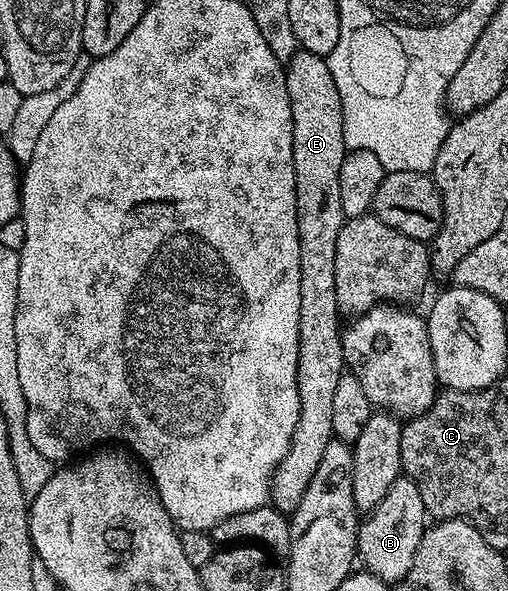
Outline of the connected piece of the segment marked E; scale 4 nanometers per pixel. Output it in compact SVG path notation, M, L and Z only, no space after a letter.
M297 49L286 63L286 87L292 113L294 136L294 180L298 220L298 268L302 272L302 305L298 308L298 396L300 415L286 456L272 477L271 505L291 512L298 508L302 492L314 477L322 452L334 436L334 388L346 372L342 352L342 315L338 308L338 288L334 288L334 255L338 232L345 224L338 172L342 172L344 117L338 84L330 76L327 57Z

